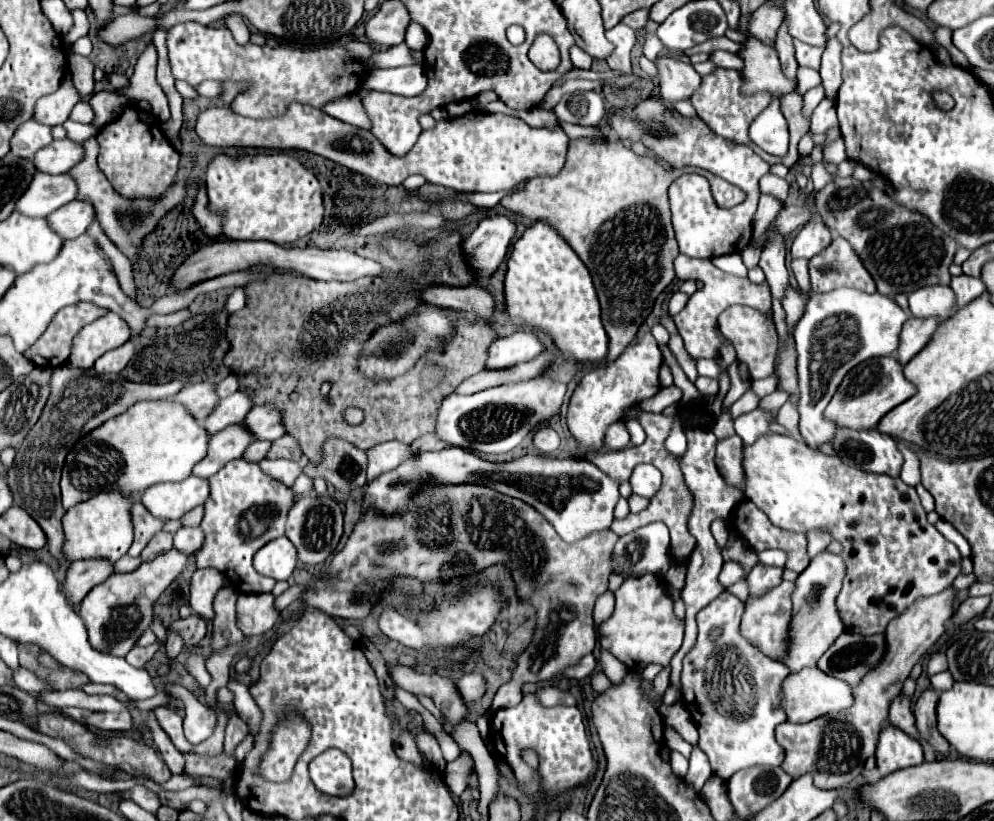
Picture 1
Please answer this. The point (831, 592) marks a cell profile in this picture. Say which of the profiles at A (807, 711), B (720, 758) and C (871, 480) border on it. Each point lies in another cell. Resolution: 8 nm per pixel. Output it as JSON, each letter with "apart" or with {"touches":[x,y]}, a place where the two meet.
{"A":{"touches":[803,667]},"B":{"touches":[785,665]},"C":{"touches":[839,592]}}

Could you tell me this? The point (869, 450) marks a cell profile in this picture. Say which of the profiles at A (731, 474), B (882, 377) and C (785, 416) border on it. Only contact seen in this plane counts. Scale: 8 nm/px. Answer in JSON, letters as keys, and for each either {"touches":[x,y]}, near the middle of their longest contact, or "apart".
{"A":"apart","B":{"touches":[855,429]},"C":"apart"}

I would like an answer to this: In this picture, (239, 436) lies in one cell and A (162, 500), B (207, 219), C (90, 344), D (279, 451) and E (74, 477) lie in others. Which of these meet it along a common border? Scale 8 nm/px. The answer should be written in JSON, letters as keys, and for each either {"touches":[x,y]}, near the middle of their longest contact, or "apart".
{"A":{"touches":[199,475]},"B":"apart","C":"apart","D":"apart","E":{"touches":[204,457]}}

